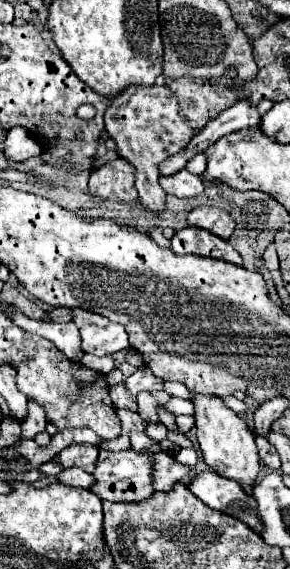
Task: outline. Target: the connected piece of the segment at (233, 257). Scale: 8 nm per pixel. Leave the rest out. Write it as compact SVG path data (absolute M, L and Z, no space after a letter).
M184 227L176 231L176 235L172 237L172 251L194 253L194 255L214 257L234 265L242 265L242 257L228 241L222 241L220 237L214 237L214 233L208 233L206 229L198 229L198 227Z

